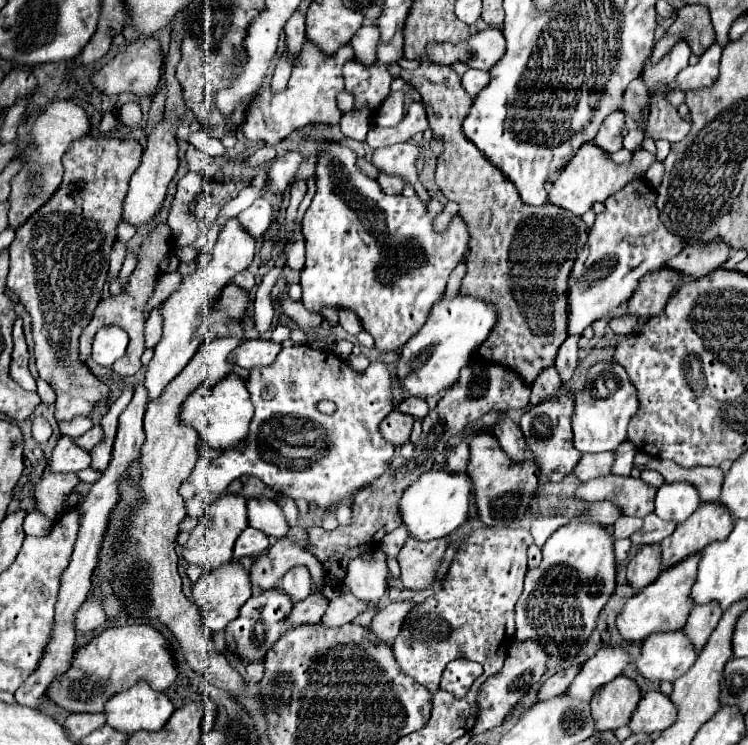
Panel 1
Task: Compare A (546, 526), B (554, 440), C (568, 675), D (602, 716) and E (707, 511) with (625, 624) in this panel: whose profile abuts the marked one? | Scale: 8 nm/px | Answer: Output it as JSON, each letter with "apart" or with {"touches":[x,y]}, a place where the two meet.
{"A":"apart","B":"apart","C":"apart","D":"apart","E":{"touches":[681,560]}}

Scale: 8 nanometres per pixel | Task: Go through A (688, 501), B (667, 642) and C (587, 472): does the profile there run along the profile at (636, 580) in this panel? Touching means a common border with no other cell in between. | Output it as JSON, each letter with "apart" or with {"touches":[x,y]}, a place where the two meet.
{"A":"apart","B":"apart","C":"apart"}

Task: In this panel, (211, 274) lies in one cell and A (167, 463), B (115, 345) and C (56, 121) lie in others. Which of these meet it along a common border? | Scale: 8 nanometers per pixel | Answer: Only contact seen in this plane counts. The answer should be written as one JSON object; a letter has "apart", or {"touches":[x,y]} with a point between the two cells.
{"A":{"touches":[182,369]},"B":"apart","C":"apart"}

